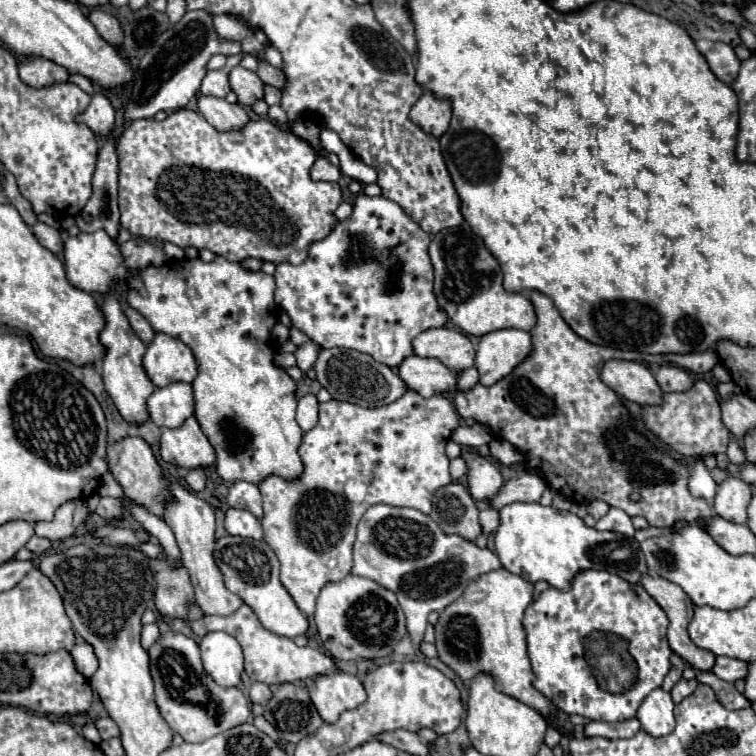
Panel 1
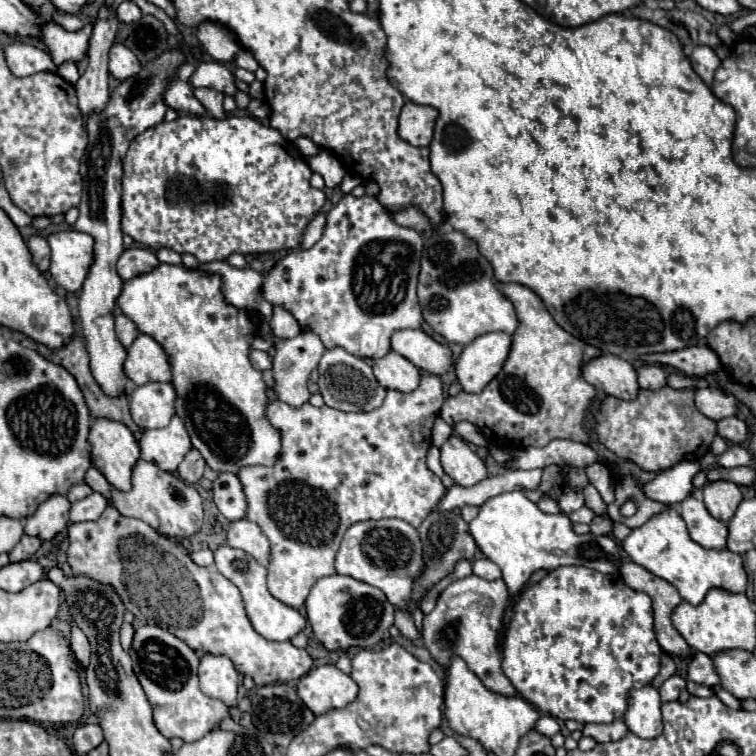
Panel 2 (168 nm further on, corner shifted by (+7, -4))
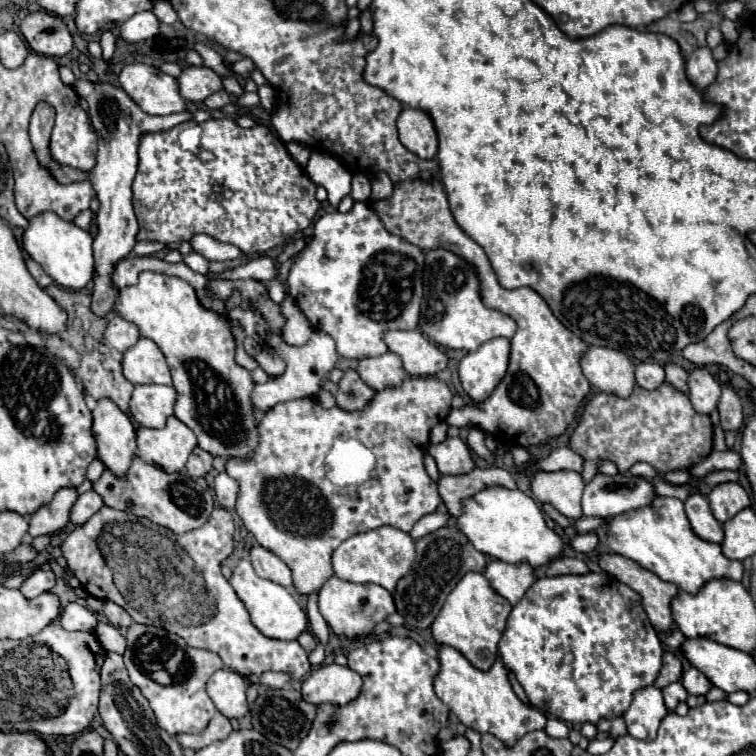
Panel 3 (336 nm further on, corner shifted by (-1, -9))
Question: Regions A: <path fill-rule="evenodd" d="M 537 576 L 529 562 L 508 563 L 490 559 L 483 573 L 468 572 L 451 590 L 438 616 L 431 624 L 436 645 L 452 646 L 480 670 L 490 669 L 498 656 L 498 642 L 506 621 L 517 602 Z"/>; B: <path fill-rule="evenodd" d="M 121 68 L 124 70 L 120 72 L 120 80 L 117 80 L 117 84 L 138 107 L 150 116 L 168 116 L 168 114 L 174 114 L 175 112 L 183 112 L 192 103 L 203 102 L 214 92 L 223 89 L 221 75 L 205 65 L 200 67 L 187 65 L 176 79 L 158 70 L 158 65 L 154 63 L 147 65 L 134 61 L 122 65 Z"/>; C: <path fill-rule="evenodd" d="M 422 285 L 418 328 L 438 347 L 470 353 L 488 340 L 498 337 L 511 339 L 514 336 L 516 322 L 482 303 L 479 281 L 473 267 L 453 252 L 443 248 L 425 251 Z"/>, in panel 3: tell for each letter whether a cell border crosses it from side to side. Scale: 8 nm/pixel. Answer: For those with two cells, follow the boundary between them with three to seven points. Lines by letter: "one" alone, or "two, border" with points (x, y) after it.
A: two, border (483, 572), (483, 576), (491, 586), (512, 605)
B: two, border (175, 79), (174, 82), (178, 92), (188, 105)
C: one

